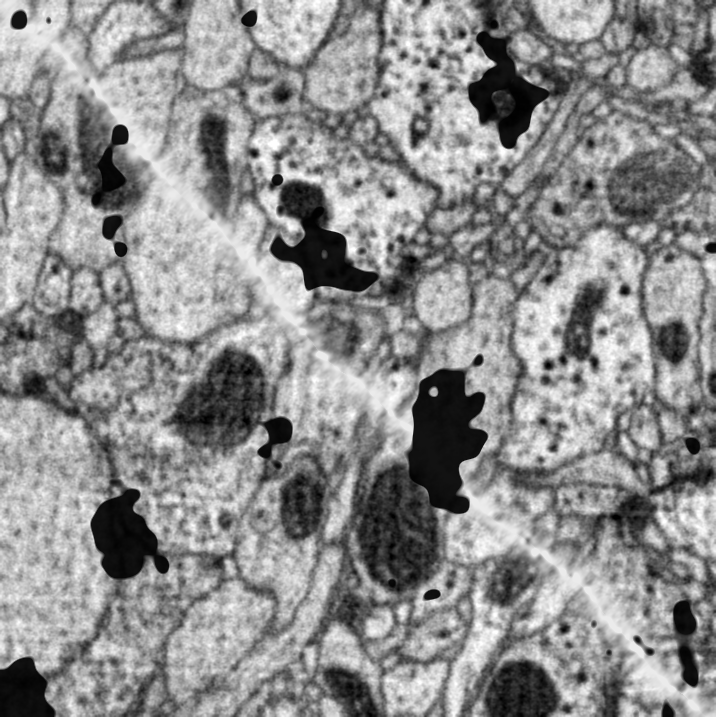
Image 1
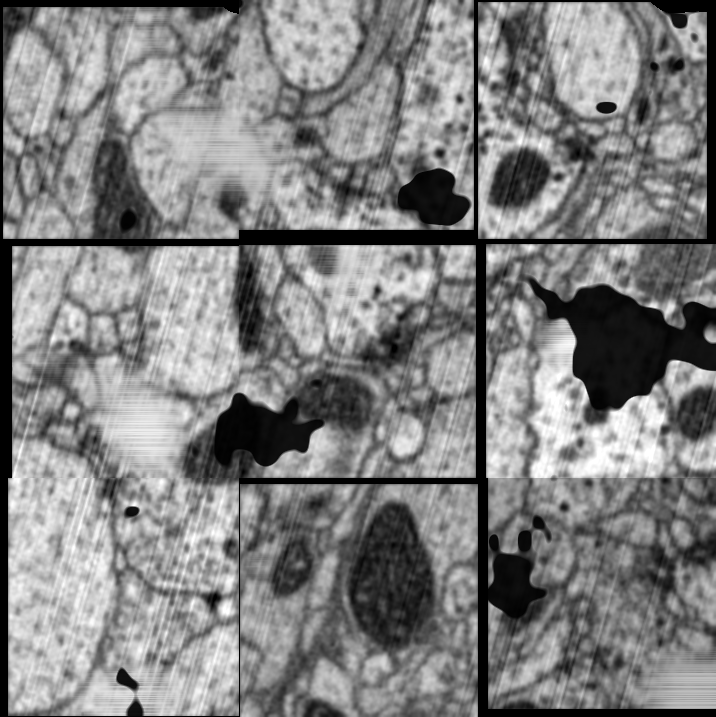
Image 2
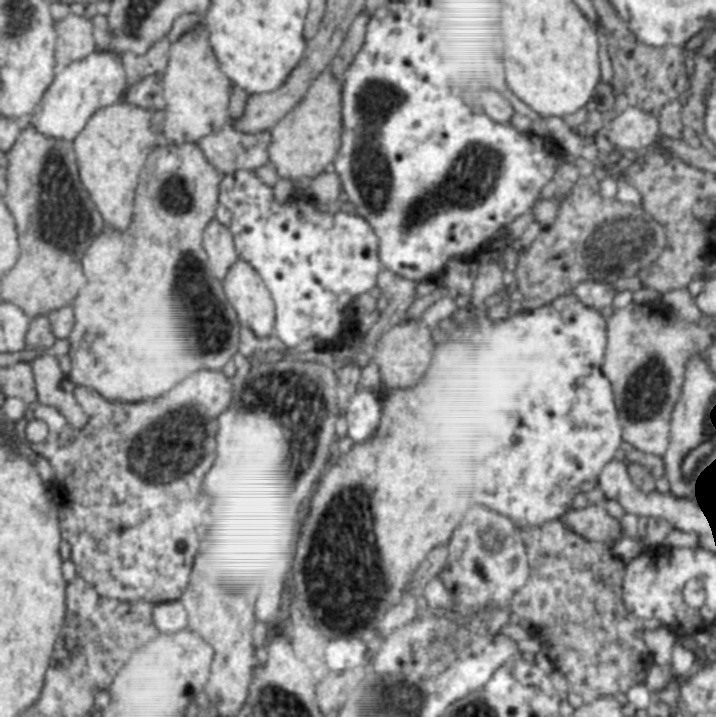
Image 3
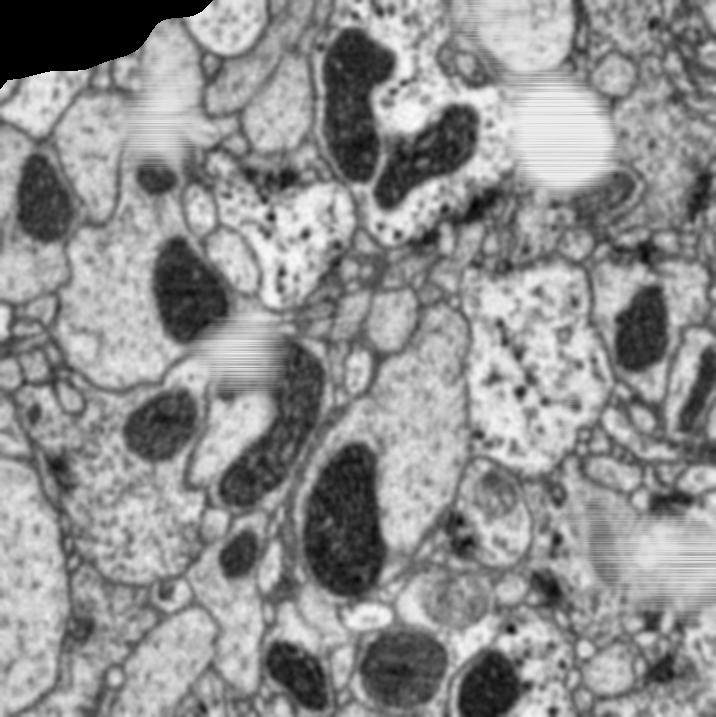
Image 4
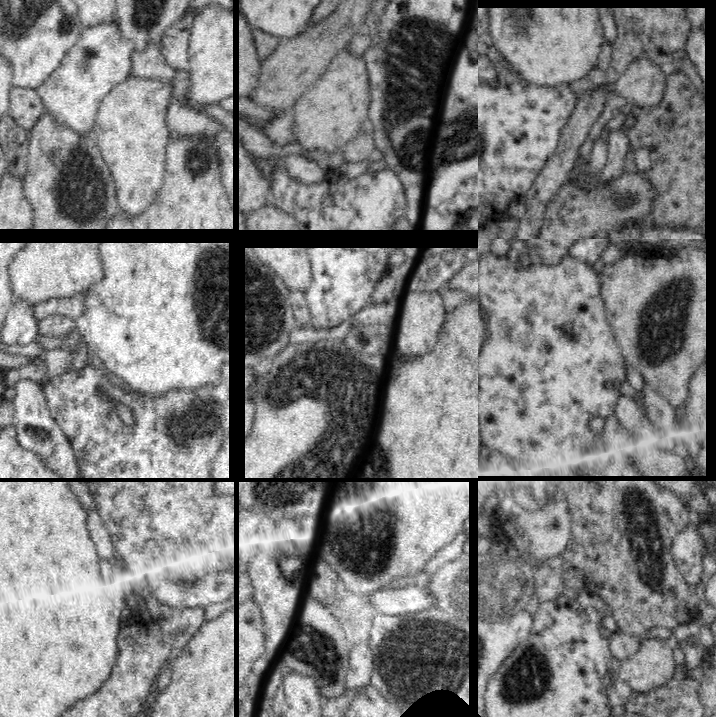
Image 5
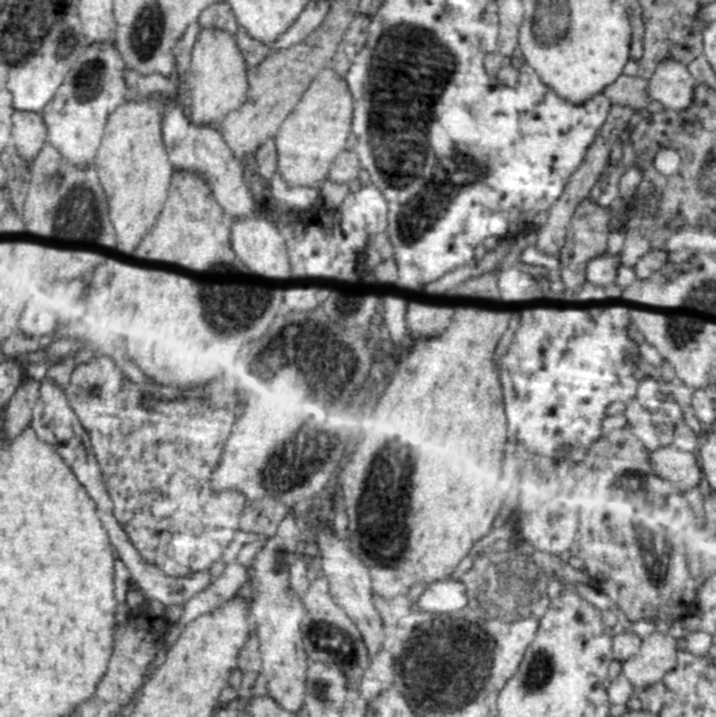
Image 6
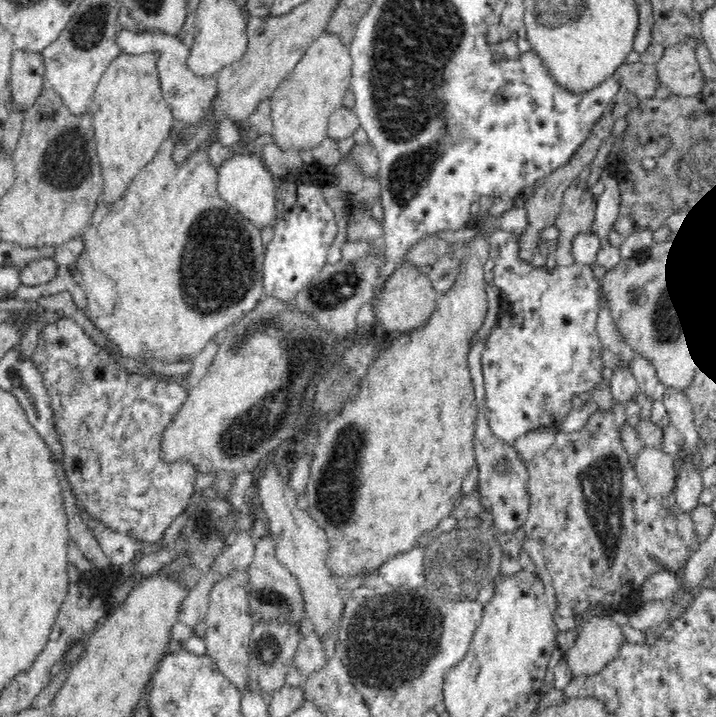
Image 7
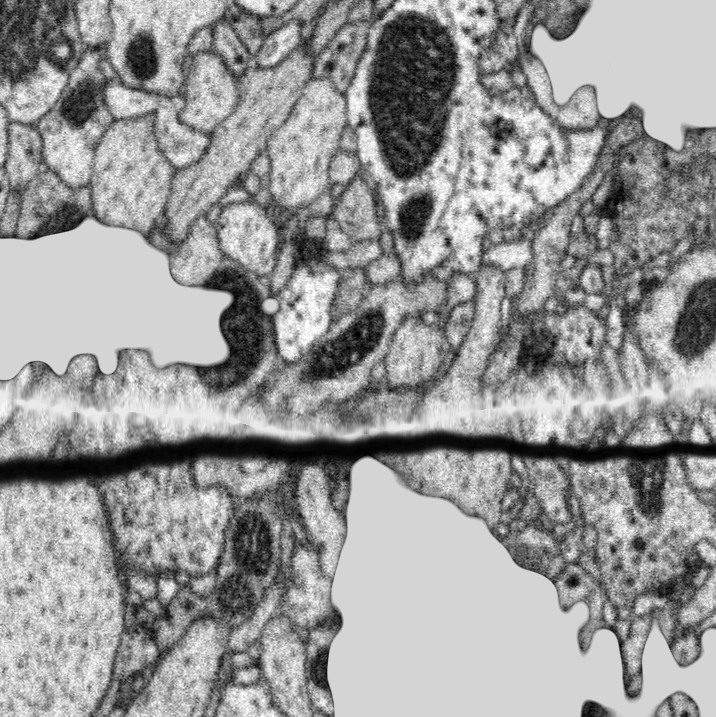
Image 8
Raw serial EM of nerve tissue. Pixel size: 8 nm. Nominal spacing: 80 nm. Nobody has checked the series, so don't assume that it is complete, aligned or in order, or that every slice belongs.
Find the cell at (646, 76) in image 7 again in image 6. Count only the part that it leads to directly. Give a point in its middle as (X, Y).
(630, 90)

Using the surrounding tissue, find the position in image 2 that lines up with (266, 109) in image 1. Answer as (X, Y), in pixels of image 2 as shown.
(289, 149)

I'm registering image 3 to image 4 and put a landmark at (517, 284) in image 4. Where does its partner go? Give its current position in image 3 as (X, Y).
(528, 331)

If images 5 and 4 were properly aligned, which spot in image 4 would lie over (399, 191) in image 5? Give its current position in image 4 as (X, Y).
(343, 202)

